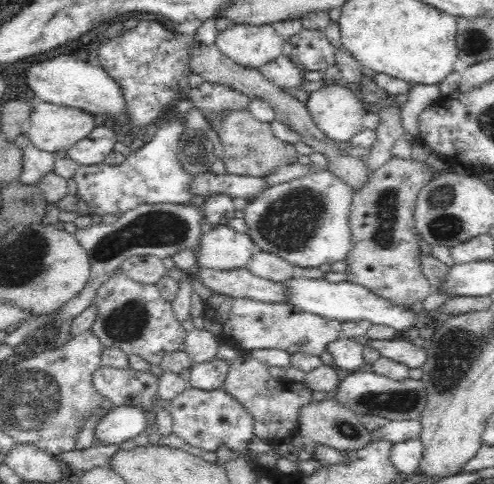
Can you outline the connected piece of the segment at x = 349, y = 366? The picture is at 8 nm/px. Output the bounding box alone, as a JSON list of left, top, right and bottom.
[326,337,366,371]

